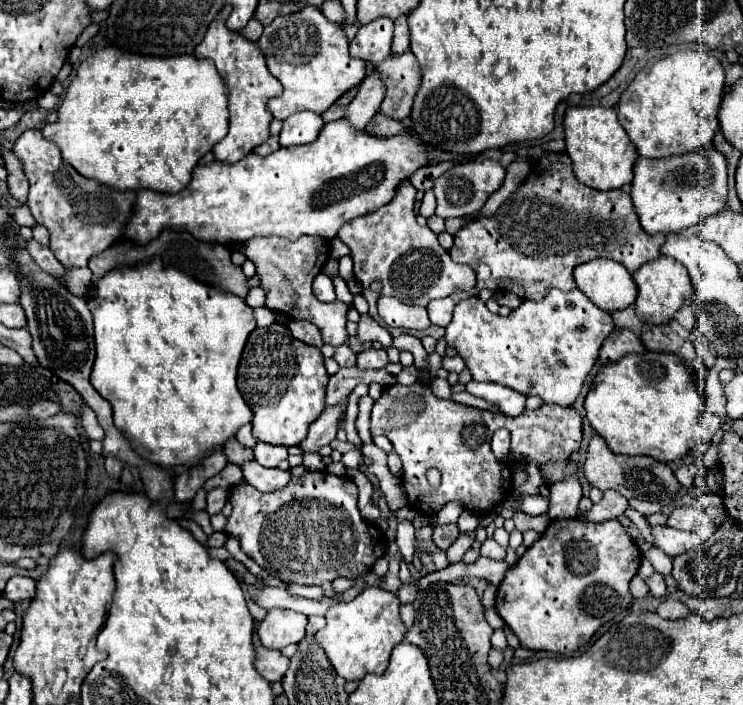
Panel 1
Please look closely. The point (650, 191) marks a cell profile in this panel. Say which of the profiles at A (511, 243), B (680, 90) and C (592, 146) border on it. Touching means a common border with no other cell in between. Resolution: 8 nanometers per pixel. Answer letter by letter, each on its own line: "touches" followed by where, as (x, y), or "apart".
A: touches (639, 220)
B: touches (670, 155)
C: touches (632, 170)

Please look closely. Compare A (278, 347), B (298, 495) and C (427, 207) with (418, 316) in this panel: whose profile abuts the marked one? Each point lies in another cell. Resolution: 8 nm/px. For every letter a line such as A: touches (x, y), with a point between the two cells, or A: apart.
A: apart
B: apart
C: apart

